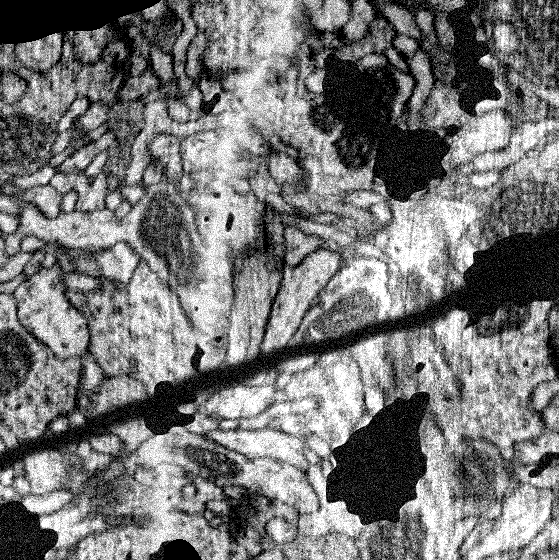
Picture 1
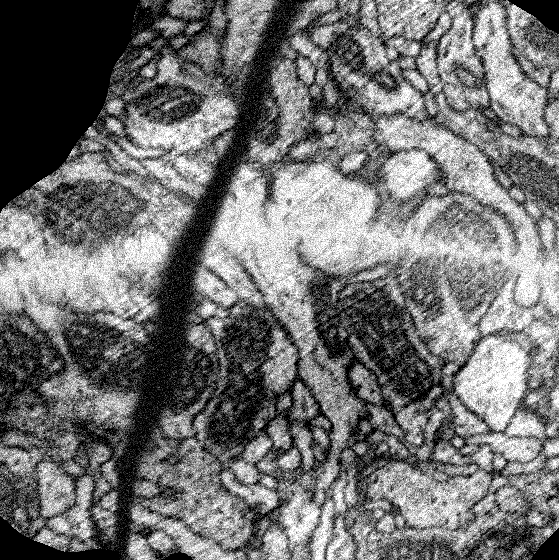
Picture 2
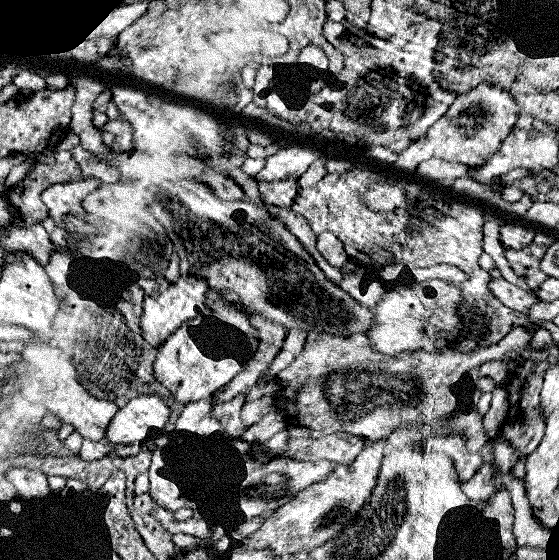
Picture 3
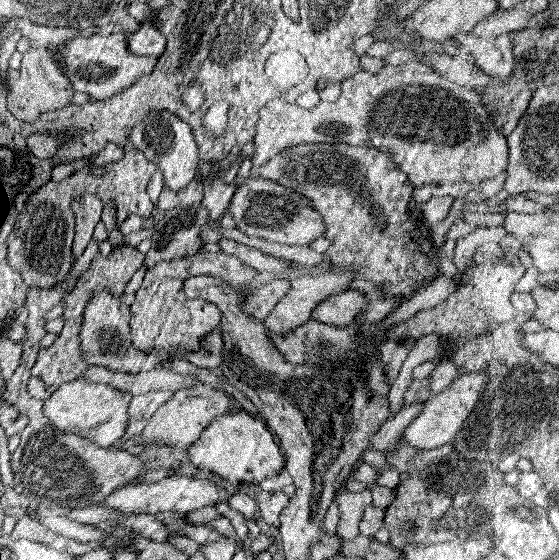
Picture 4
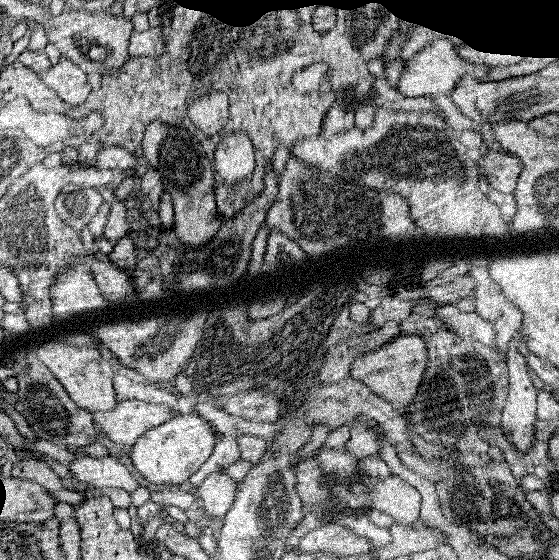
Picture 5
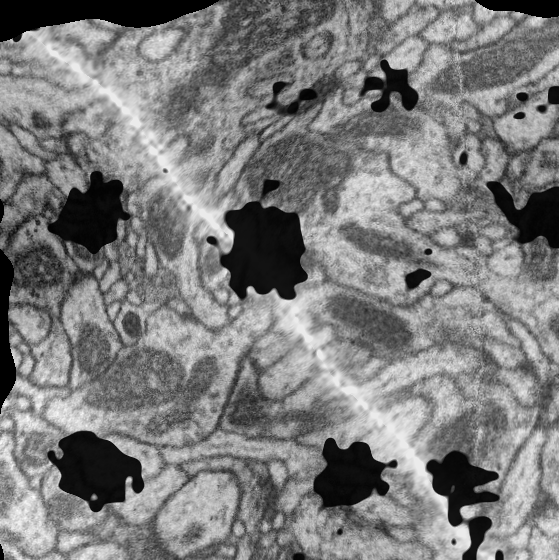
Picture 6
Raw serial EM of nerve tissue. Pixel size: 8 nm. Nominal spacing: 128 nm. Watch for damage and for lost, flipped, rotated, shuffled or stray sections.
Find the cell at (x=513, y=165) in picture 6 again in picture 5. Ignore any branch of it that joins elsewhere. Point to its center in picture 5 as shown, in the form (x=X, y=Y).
(x=508, y=205)

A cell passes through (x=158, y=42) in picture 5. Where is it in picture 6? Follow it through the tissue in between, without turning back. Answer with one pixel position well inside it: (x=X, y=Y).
(x=93, y=122)

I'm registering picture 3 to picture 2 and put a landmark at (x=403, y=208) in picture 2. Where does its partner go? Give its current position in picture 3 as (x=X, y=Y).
(x=161, y=372)

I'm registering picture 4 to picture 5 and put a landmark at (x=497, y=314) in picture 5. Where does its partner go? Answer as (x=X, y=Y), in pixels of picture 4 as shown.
(x=544, y=333)

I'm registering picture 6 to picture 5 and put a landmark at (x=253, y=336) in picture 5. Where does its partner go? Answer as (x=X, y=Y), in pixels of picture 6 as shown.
(x=280, y=394)

